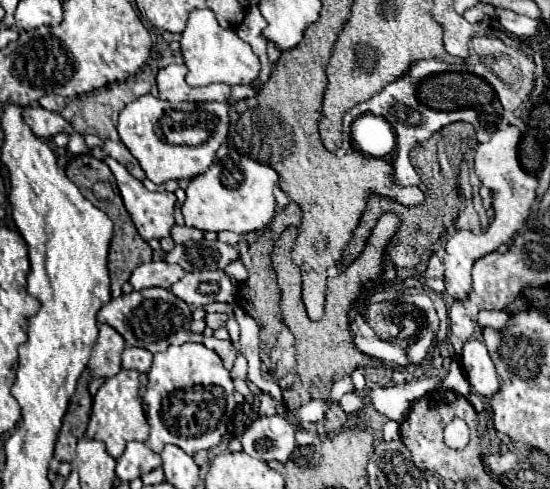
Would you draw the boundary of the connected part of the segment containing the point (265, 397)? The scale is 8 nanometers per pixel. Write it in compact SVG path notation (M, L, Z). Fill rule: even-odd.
M263 393L259 397L258 414L265 416L276 414L276 401L270 395Z

